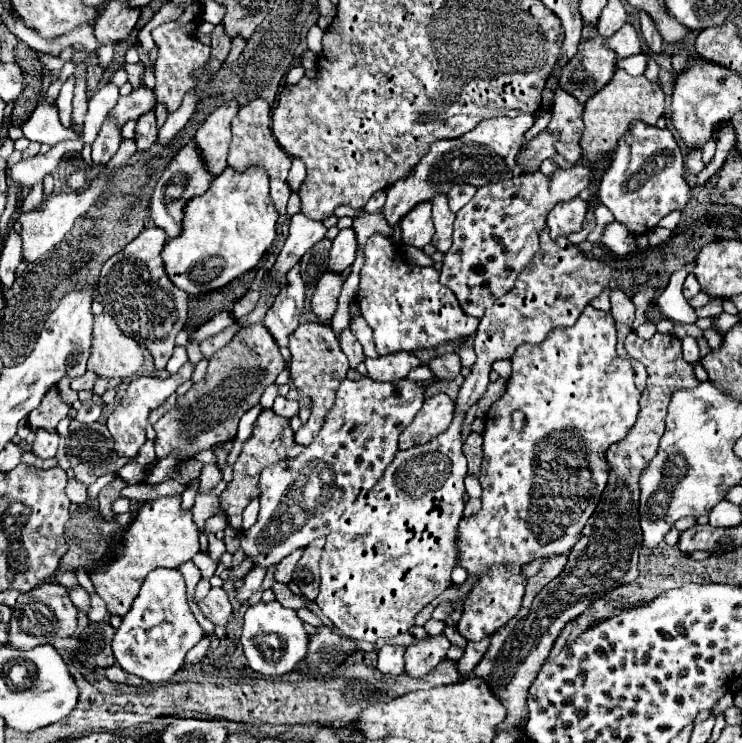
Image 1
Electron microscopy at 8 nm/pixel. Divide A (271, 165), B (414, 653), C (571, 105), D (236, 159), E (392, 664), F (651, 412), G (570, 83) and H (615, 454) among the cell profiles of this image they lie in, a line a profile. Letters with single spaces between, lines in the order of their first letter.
A D
B
C
E
F H
G

